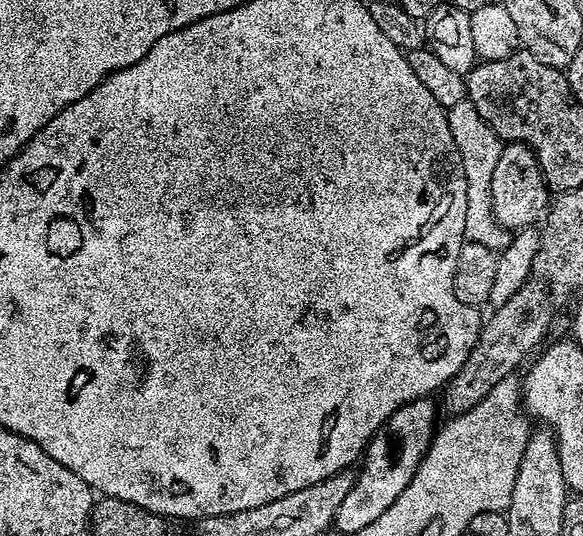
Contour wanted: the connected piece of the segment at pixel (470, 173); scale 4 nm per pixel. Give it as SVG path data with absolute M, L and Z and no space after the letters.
M469 101L455 104L447 111L451 136L455 136L455 148L459 148L463 160L463 172L467 176L467 224L465 236L470 242L488 243L489 238L499 234L499 227L493 218L491 208L491 176L495 173L495 163L499 161L503 139L486 124L483 116L475 112Z

